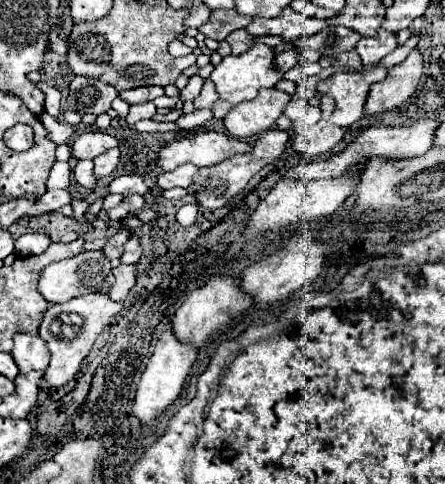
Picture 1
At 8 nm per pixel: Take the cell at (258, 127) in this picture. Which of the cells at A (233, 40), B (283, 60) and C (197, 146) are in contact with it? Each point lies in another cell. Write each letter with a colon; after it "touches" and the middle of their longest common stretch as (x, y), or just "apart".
A: apart
B: apart
C: touches (235, 136)

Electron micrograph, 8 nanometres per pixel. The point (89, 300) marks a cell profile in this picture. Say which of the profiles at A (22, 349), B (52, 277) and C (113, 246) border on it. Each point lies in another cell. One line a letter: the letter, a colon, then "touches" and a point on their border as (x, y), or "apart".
A: touches (47, 351)
B: touches (79, 295)
C: apart

